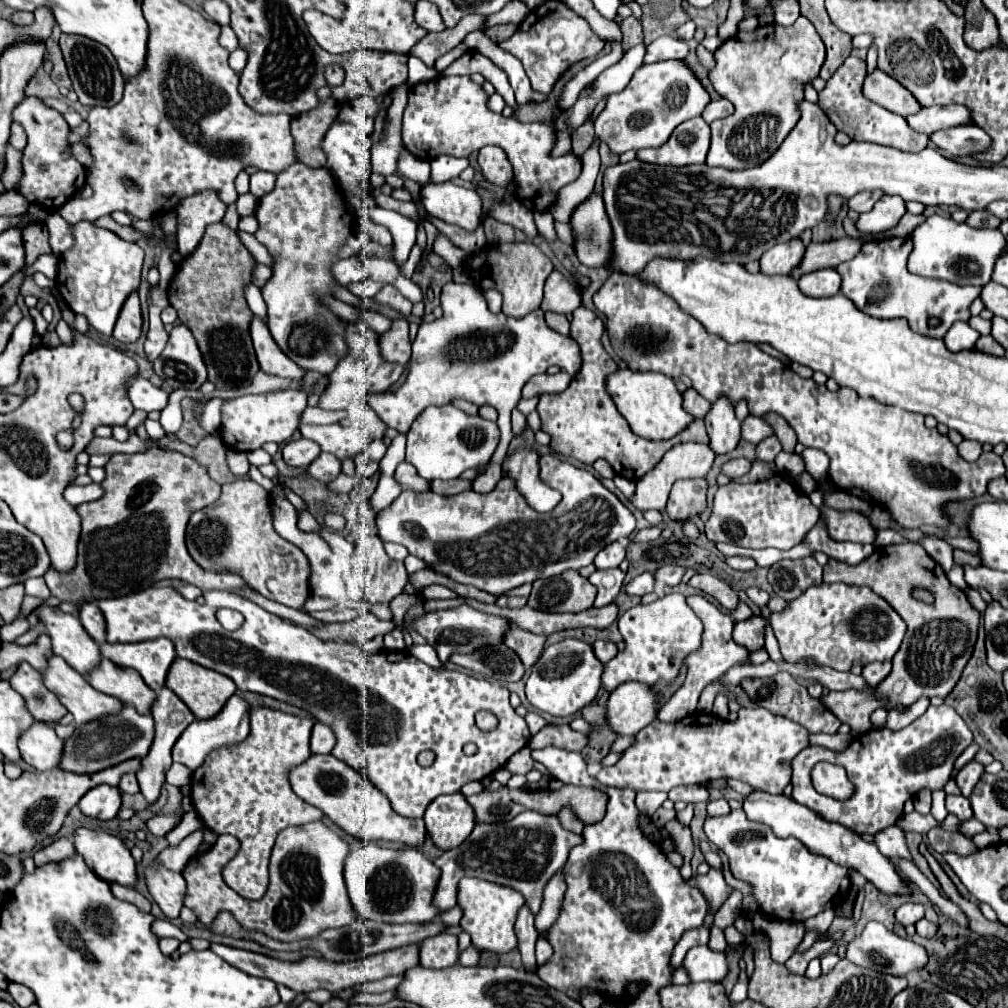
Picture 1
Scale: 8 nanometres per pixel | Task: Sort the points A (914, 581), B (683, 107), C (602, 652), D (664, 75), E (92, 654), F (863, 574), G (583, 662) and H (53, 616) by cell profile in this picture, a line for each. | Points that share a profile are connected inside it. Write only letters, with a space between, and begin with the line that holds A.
A F
B D
C
E H
G

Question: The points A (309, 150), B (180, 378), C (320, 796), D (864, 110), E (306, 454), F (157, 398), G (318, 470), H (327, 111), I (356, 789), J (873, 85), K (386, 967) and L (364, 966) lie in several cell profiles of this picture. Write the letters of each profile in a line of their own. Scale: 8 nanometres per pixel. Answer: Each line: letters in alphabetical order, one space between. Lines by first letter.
A H
B
C I
D
E
F
G
J
K L

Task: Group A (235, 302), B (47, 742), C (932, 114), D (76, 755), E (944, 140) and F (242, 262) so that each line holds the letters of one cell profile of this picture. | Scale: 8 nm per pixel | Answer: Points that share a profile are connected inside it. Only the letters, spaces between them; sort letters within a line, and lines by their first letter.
A F
B
C
D
E

